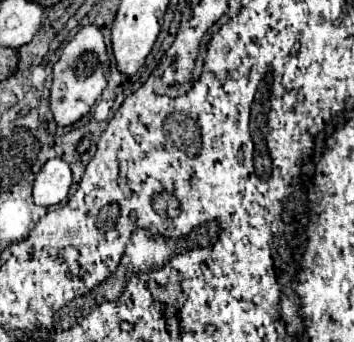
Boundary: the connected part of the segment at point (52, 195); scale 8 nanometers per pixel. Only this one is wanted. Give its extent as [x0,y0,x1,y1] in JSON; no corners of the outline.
[33,160,71,206]

